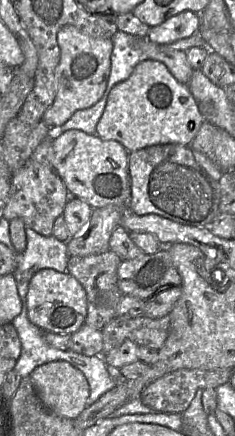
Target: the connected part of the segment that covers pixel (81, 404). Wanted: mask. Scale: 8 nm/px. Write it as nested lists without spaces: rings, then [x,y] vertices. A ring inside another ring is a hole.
[[[66,361],[40,365],[30,378],[42,404],[61,417],[75,420],[88,406],[90,388],[87,379]]]

